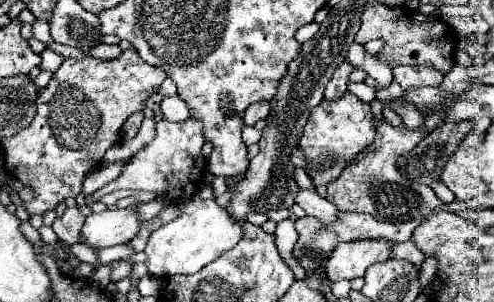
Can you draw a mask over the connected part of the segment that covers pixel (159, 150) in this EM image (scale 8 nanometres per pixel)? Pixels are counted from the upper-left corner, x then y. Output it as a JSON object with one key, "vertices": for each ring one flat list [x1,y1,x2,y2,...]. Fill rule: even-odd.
{"vertices":[[189,118,185,122,161,120,161,122,157,122,157,134,155,134,153,142,149,142,135,156,131,156,129,162,123,166,121,174,113,182,109,182,107,186,103,186,101,190,97,190,93,194,93,198,101,198,113,190,137,188,137,190,155,192,165,202,165,208,153,220,141,222,135,238,127,242,127,246,131,246,135,252,143,252,151,230,157,230,159,226,179,218,181,206,193,194,197,194,199,188,203,188,203,184,205,184,205,156,201,154,203,142,205,142,205,136,203,136,203,122,201,120,195,120,195,118]]}

